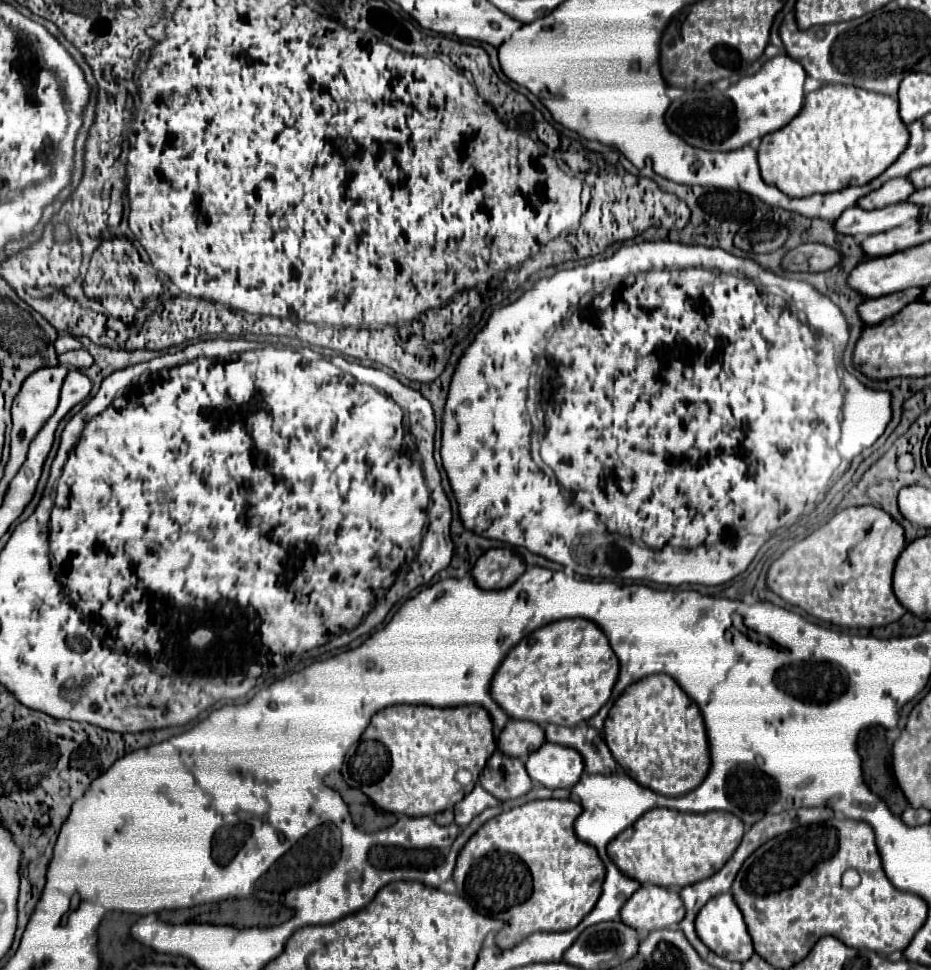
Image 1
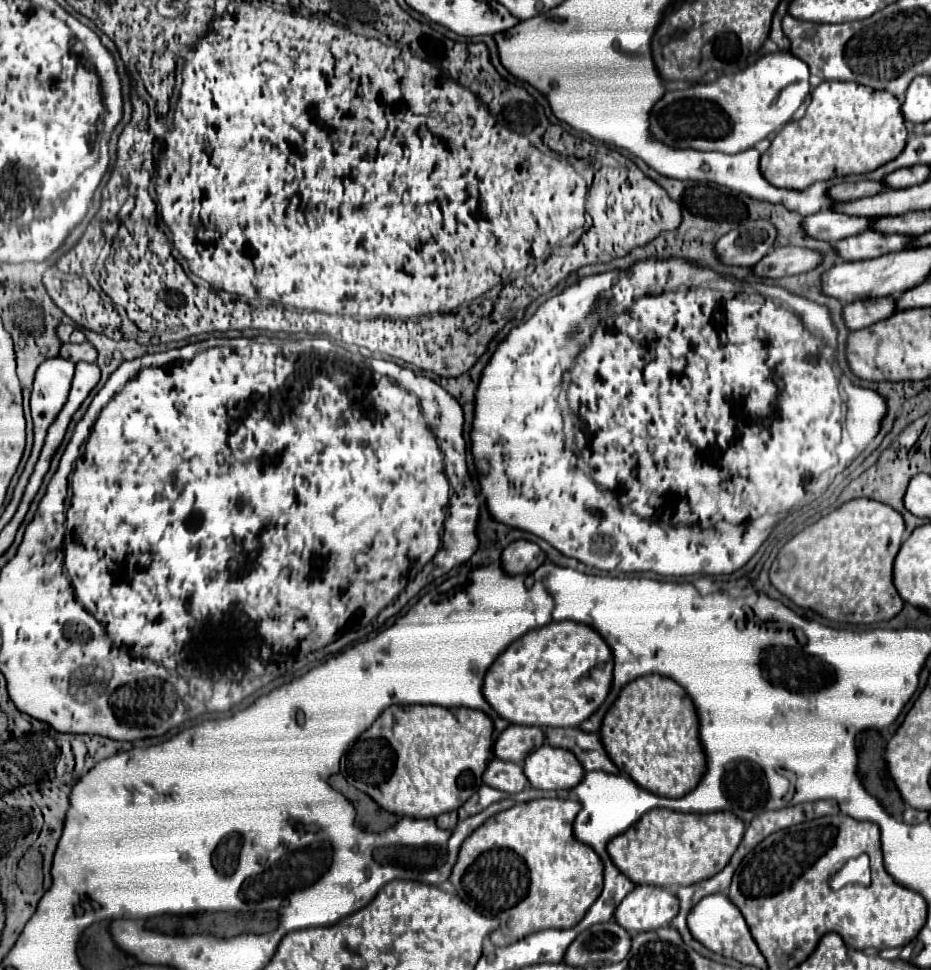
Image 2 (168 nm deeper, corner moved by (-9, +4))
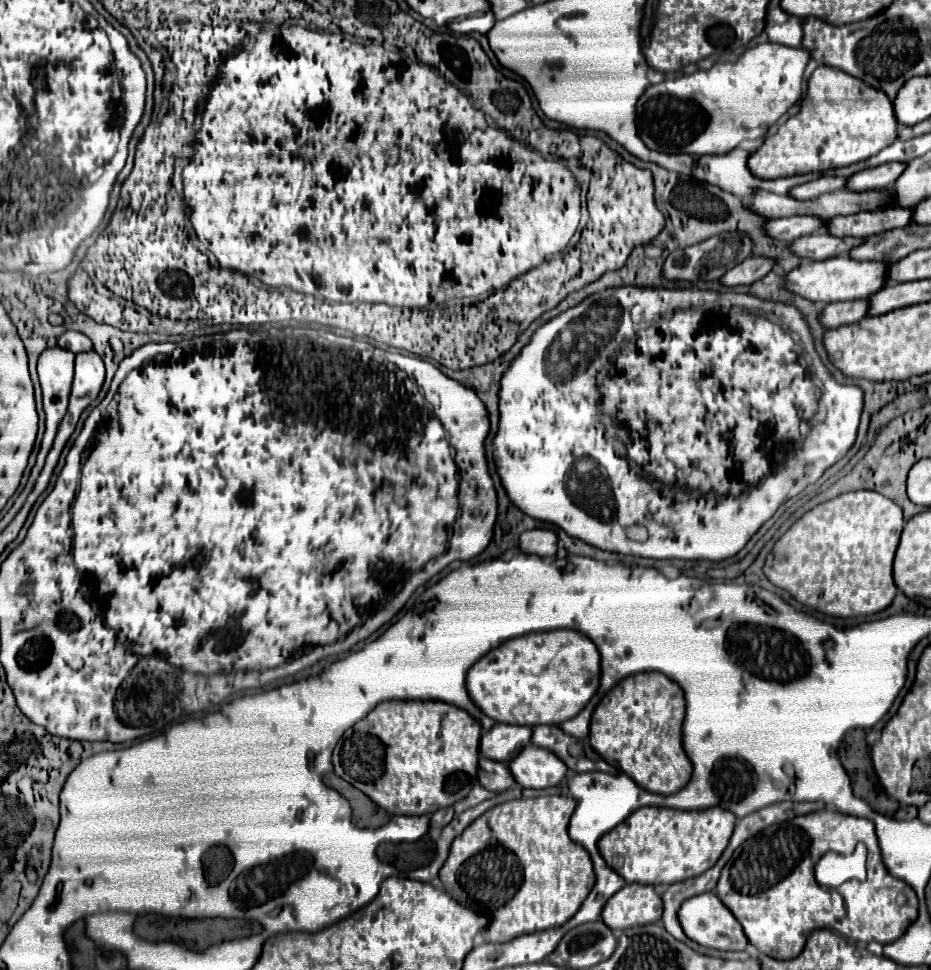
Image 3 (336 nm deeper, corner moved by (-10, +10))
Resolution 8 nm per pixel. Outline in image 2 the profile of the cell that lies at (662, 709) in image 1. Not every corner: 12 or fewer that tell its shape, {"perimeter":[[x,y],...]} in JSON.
{"perimeter":[[624,686],[602,722],[612,762],[680,798],[706,772],[692,698]]}

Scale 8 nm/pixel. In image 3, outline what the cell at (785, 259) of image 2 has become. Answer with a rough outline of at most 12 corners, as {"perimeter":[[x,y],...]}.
{"perimeter":[[751,256],[719,278],[723,286],[753,284],[771,270],[771,260]]}

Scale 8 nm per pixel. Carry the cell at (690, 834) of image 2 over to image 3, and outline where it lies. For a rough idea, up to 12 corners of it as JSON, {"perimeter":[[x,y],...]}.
{"perimeter":[[643,806],[601,836],[625,882],[703,874],[735,816]]}

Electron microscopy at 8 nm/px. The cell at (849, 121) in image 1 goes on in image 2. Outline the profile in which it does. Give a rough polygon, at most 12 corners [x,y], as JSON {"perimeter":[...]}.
{"perimeter":[[822,82],[762,154],[778,188],[866,174],[908,138],[902,102]]}

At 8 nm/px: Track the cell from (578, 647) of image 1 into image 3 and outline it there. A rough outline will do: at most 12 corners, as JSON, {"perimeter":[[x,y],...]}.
{"perimeter":[[575,630],[517,636],[467,672],[503,724],[561,724],[599,686]]}

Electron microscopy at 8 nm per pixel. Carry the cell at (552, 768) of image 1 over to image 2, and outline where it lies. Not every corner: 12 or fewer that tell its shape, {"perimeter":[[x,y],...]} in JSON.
{"perimeter":[[544,744],[526,758],[534,788],[564,790],[584,770],[570,750]]}

